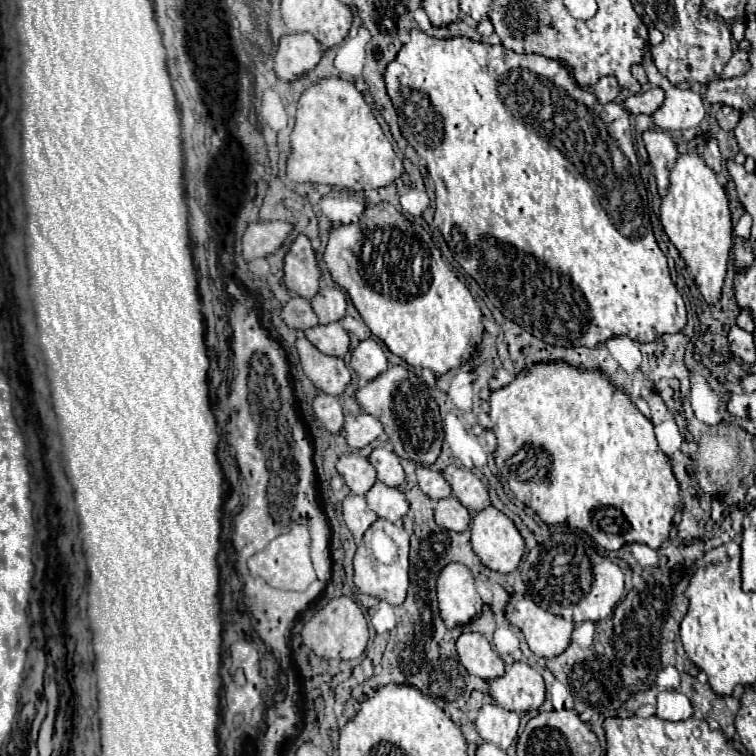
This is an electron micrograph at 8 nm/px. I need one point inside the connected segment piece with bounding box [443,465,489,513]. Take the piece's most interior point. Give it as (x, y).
(467, 487)

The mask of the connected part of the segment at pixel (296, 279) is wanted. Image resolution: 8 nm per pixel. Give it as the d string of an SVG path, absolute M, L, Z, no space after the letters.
M299 235L285 255L285 285L291 293L295 291L305 299L313 299L319 293L319 279L321 269L311 241L305 235Z

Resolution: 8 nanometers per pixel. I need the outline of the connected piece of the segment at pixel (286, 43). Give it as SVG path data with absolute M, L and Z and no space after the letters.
M309 33L285 35L275 55L275 73L281 81L295 81L319 65L323 47Z

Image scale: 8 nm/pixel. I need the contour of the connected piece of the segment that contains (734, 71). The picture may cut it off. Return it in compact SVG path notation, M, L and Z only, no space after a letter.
M737 51L731 61L725 65L723 73L719 75L719 79L733 79L733 77L739 77L745 73L745 69L749 67L749 61L747 61L747 53L745 51Z

